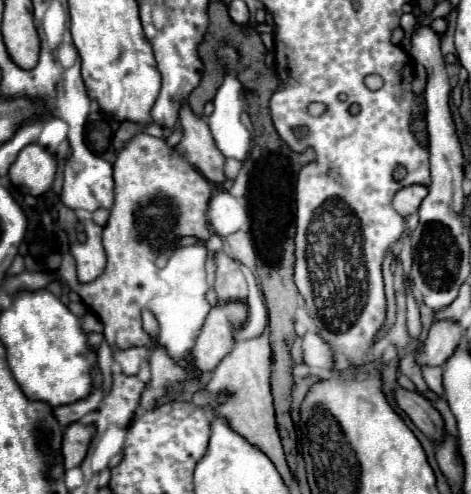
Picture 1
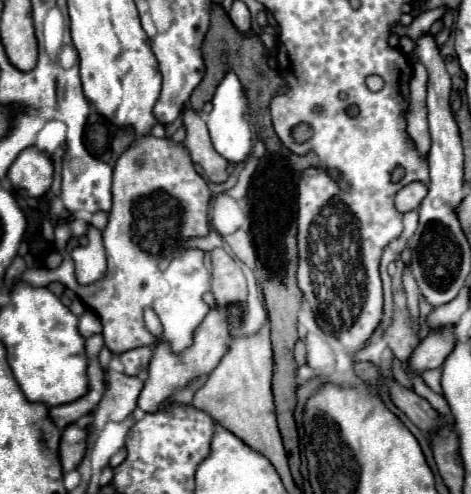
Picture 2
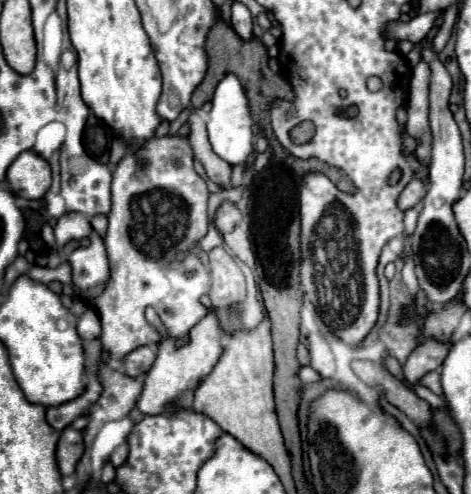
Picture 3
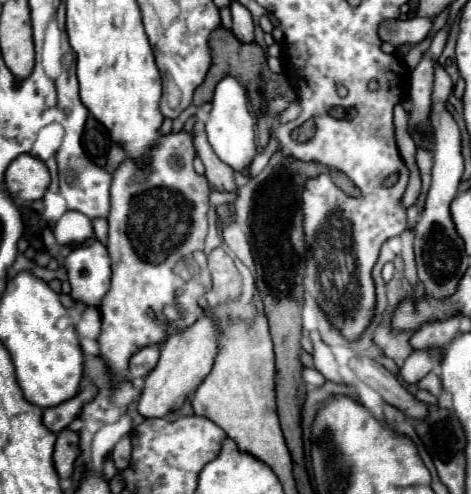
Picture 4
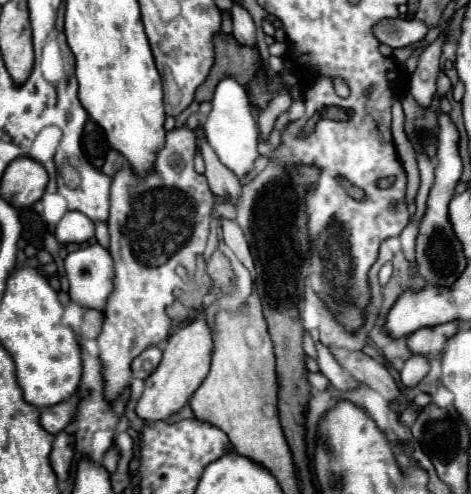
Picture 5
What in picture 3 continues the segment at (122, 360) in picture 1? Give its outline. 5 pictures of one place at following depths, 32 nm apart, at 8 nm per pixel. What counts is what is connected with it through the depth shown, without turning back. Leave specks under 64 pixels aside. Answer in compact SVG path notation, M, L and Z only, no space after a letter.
M142 346L142 348L134 350L134 352L130 352L126 356L126 360L124 360L126 374L130 378L138 378L138 376L146 374L152 368L152 364L154 364L156 354L158 354L158 348L156 346Z

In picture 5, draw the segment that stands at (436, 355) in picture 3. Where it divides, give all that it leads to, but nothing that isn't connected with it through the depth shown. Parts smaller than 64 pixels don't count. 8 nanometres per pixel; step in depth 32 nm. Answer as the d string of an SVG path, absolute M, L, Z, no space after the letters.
M410 356L410 360L404 364L404 368L400 372L402 390L416 388L418 382L426 376L428 368L430 368L430 364L428 364L428 360L424 360L424 356Z

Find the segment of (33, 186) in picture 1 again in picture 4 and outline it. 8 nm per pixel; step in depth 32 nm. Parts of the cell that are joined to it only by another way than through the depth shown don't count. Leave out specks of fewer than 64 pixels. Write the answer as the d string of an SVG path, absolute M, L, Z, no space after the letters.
M24 154L18 156L4 174L4 190L14 202L40 200L50 184L50 174L44 162Z

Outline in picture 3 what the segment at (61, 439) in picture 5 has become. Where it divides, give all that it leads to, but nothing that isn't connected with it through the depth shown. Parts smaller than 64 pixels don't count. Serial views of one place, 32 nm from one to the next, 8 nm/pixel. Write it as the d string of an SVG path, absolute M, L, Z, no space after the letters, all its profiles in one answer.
M70 426L66 430L62 430L58 446L56 446L56 462L58 462L62 476L74 474L74 466L76 466L78 458L82 456L82 450L84 450L84 446L82 446L80 432Z

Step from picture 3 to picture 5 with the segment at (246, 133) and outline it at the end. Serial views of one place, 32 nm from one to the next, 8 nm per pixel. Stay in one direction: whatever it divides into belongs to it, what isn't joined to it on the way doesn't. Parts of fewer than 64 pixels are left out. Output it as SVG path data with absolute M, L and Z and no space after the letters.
M224 78L216 86L214 98L212 98L212 112L208 114L208 120L204 124L208 144L218 154L220 162L230 168L238 178L246 178L260 156L258 152L258 122L252 112L252 104L248 100L248 90L238 84L234 78Z

